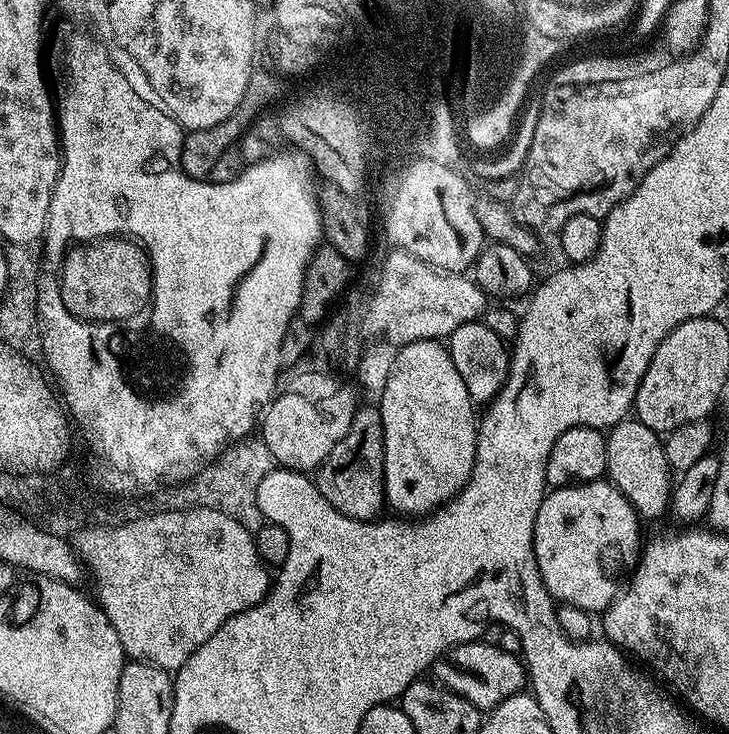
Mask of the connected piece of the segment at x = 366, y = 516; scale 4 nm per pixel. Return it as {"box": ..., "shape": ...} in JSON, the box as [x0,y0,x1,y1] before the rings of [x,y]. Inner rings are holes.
{"box":[314,407,385,521],"shape":[[[357,407],[350,430],[315,469],[314,479],[326,502],[346,518],[375,521],[385,511],[384,431],[379,407]]]}

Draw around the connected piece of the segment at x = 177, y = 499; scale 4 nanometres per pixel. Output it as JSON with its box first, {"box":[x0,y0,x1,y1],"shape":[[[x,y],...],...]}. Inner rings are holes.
{"box":[159,438,270,534],"shape":[[[245,438],[229,444],[228,448],[234,454],[224,455],[224,460],[220,460],[206,474],[202,474],[194,486],[182,488],[174,494],[167,490],[161,493],[159,507],[166,510],[172,504],[176,504],[176,506],[208,504],[208,509],[221,510],[224,514],[230,514],[231,517],[242,522],[249,532],[253,534],[257,532],[264,523],[264,519],[261,511],[256,506],[256,490],[258,483],[261,482],[269,470],[270,458],[263,439],[252,439]],[[243,452],[250,452],[250,454],[244,454]],[[254,452],[259,452],[260,456],[256,456]]]}

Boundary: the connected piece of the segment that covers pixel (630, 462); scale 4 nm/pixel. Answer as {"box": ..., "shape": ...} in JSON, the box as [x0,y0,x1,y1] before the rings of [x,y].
{"box":[606,418,674,521],"shape":[[[625,418],[606,435],[607,479],[634,506],[641,521],[656,520],[669,511],[672,503],[674,473],[666,462],[666,450],[661,433],[650,430],[641,420]]]}

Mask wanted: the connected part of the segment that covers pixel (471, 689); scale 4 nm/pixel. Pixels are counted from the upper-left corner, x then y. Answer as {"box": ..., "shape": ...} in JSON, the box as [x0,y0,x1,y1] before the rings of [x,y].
{"box":[430,640,526,710],"shape":[[[472,640],[451,649],[450,655],[441,656],[430,672],[440,687],[456,692],[481,710],[494,709],[506,698],[517,696],[526,688],[526,665],[523,659],[502,650],[499,644],[486,644],[480,640]]]}

